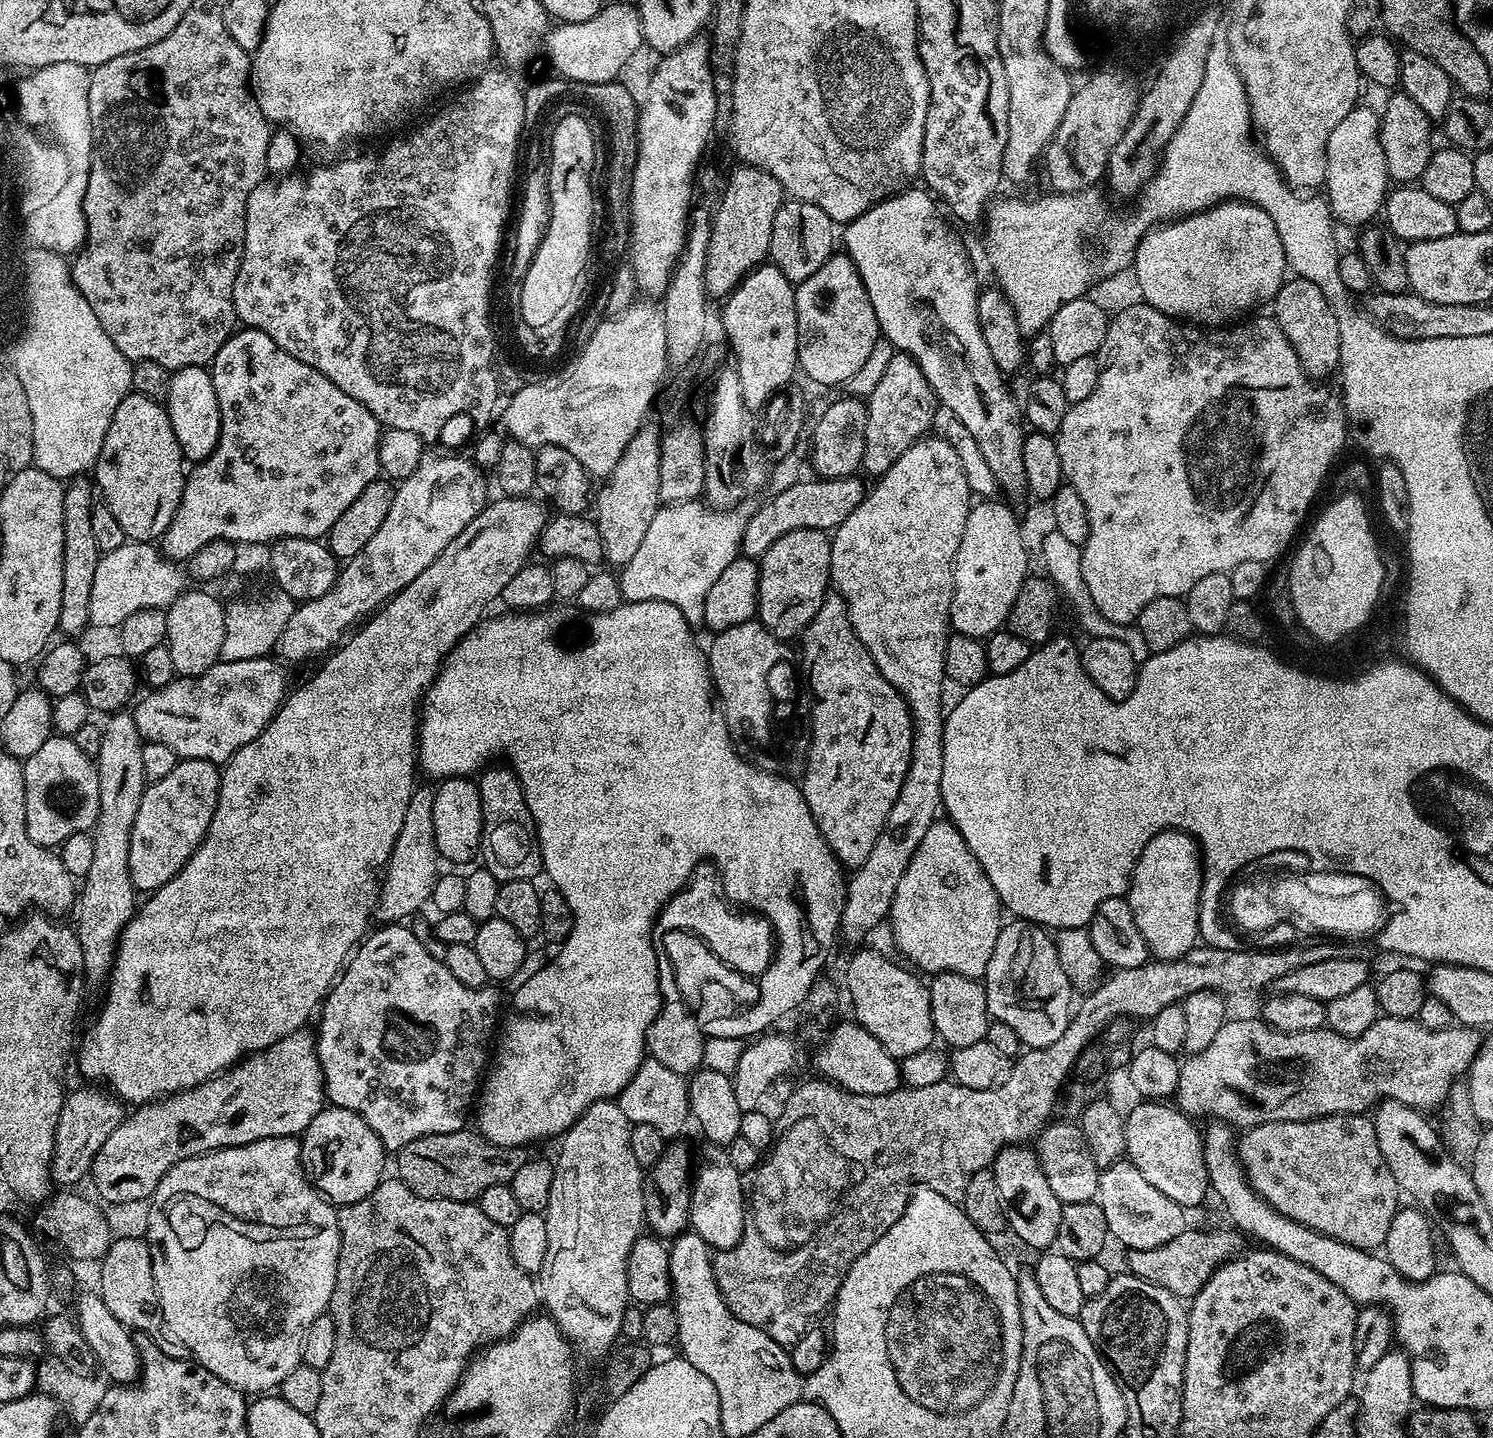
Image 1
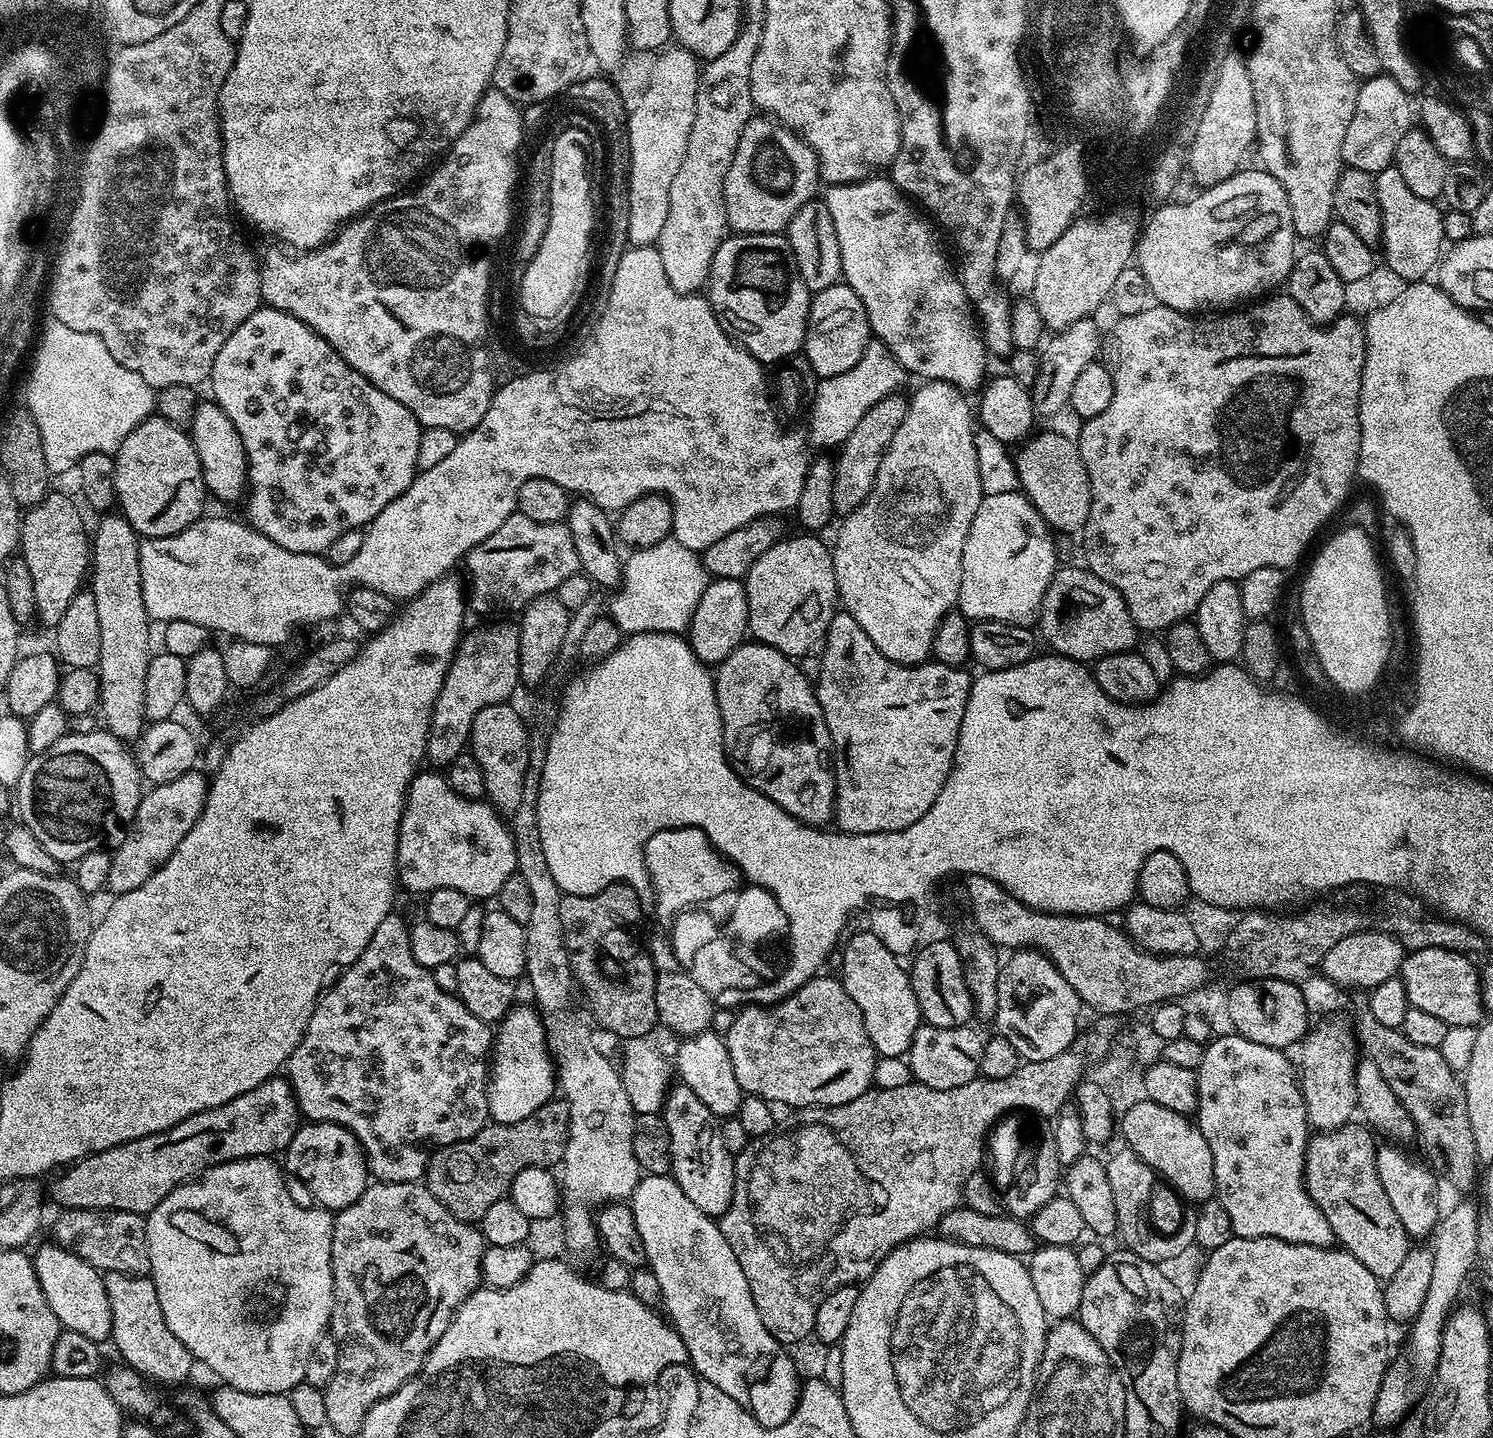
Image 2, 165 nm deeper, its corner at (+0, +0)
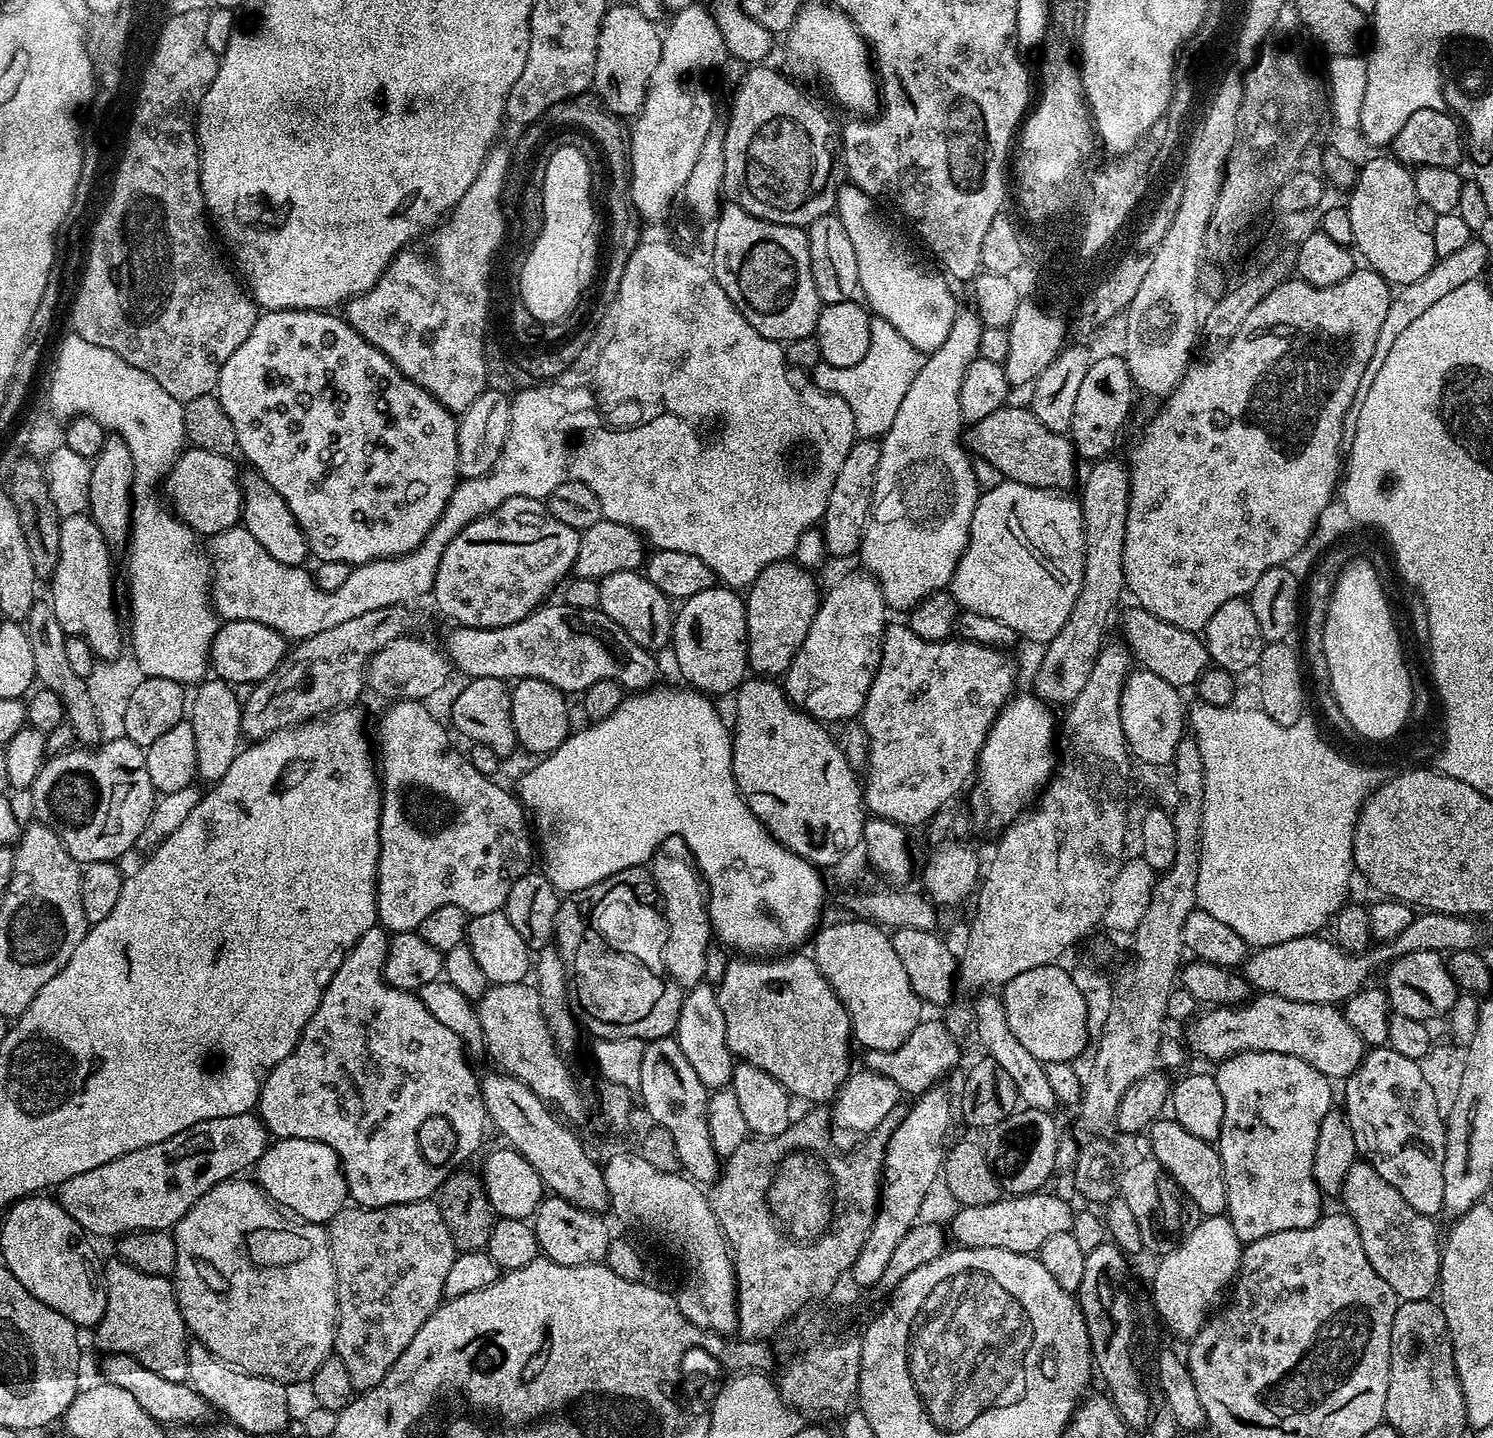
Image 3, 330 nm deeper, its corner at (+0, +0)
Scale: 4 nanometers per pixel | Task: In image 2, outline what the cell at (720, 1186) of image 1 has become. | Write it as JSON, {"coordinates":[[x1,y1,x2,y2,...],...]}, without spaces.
{"coordinates":[[676,1082,669,1087,667,1096,664,1100,662,1115,666,1122,666,1130,670,1130,670,1154,672,1155,672,1179,682,1186,682,1194,702,1210,702,1214,719,1218,727,1211,731,1204,731,1196,735,1188,735,1166,733,1164,733,1153,726,1150,726,1142,722,1142,721,1121,698,1097,690,1086]]}

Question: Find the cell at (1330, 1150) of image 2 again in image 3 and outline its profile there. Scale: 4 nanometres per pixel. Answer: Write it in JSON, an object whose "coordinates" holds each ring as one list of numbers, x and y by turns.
{"coordinates":[[1357,1162,1350,1166,1339,1199,1344,1200,1343,1211,1358,1226,1362,1250,1370,1258,1370,1266,1378,1270,1378,1278,1390,1285,1397,1301,1427,1300,1437,1291,1440,1282,1440,1254,1442,1236,1436,1233,1437,1221,1418,1214,1374,1166]]}

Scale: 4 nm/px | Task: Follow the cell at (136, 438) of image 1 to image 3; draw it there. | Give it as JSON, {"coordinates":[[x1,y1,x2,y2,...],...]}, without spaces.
{"coordinates":[[188,446,177,456,162,481,163,495,171,511,183,524,190,526,197,537,211,538,241,523,244,499,240,493,241,473,236,472,234,461,232,456]]}

